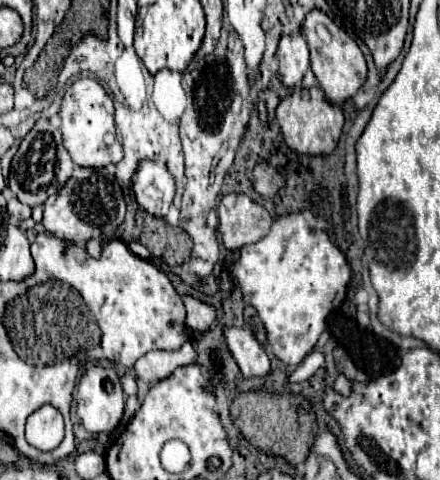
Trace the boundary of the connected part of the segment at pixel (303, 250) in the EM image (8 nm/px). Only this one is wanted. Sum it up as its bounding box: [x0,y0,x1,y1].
[233,209,352,365]

